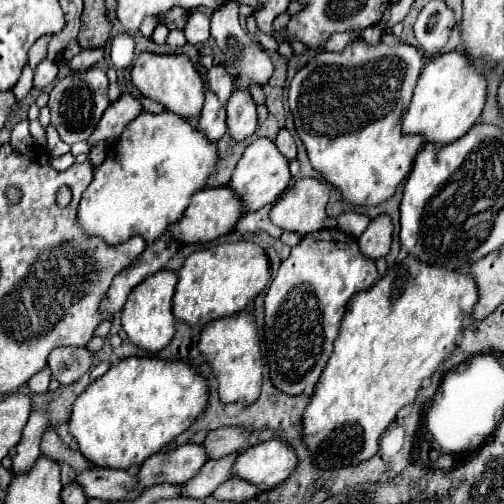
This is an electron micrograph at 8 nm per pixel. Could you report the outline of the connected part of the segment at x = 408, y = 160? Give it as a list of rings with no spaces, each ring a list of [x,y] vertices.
[[[357,41],[353,45],[349,45],[343,53],[317,53],[303,69],[297,71],[297,75],[293,77],[291,81],[291,89],[289,89],[289,107],[291,107],[291,113],[295,117],[295,129],[307,149],[307,155],[309,155],[309,161],[311,165],[321,173],[321,177],[331,183],[343,201],[351,203],[351,205],[359,205],[359,207],[369,207],[369,205],[379,205],[379,203],[385,203],[389,197],[393,197],[393,193],[397,191],[397,185],[409,175],[411,167],[413,167],[413,161],[415,161],[415,155],[417,151],[421,149],[421,139],[417,135],[401,135],[401,117],[405,115],[407,107],[409,107],[409,101],[411,101],[411,95],[413,95],[413,87],[421,75],[421,69],[423,69],[423,57],[421,53],[411,47],[411,45],[405,45],[405,43],[399,43],[397,47],[389,47],[385,43],[373,47],[369,45],[367,41]]]

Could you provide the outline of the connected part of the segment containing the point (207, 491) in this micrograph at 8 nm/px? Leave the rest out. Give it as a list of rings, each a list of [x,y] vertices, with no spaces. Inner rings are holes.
[[[227,455],[223,459],[211,459],[207,461],[197,475],[193,475],[187,483],[181,485],[181,497],[191,497],[191,499],[203,499],[209,497],[215,487],[219,487],[223,481],[231,477],[231,461],[235,461],[235,455]]]

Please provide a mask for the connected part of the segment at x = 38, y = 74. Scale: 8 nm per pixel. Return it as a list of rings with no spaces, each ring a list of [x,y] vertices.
[[[43,59],[43,61],[37,65],[37,69],[35,69],[35,87],[37,87],[37,89],[49,87],[49,85],[55,81],[57,73],[59,73],[59,67],[57,67],[53,61]]]

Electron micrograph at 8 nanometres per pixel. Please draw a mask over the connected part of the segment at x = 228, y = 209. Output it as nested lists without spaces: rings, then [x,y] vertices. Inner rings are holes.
[[[219,187],[219,189],[201,189],[191,197],[191,203],[185,211],[185,215],[173,223],[167,233],[171,239],[177,239],[181,245],[193,245],[193,243],[207,243],[213,241],[221,235],[227,235],[235,223],[239,221],[239,217],[243,215],[241,211],[241,203],[237,199],[237,195],[229,189],[229,187]]]

